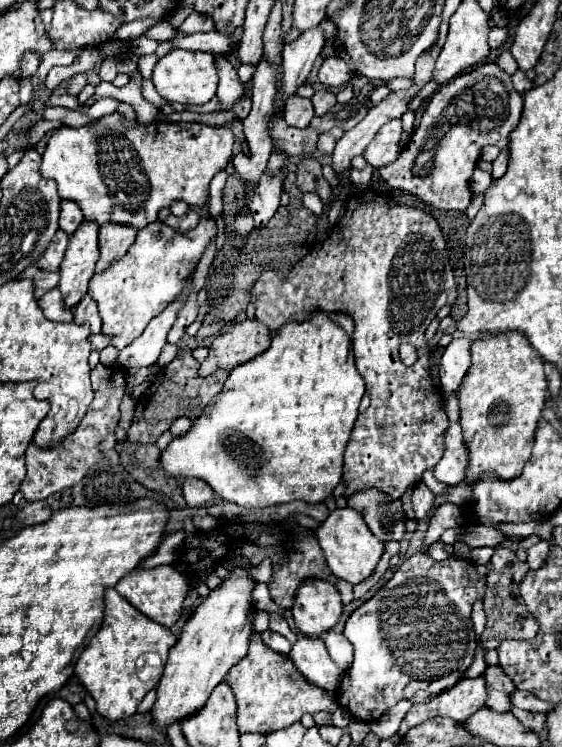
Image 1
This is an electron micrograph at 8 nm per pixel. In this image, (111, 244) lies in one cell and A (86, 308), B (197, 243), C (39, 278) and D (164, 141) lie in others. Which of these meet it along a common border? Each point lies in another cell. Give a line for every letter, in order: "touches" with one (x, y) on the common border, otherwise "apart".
A: apart
B: touches (121, 257)
C: apart
D: touches (121, 224)

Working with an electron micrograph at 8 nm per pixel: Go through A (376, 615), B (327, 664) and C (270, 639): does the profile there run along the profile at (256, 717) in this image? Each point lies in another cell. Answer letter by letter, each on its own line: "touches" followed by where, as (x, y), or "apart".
A: touches (336, 699)
B: touches (307, 679)
C: touches (271, 647)

